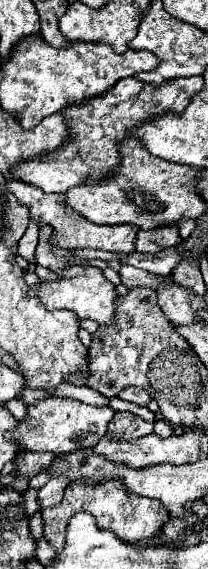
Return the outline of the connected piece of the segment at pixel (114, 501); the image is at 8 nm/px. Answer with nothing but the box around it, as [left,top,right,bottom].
[43,480,169,552]

